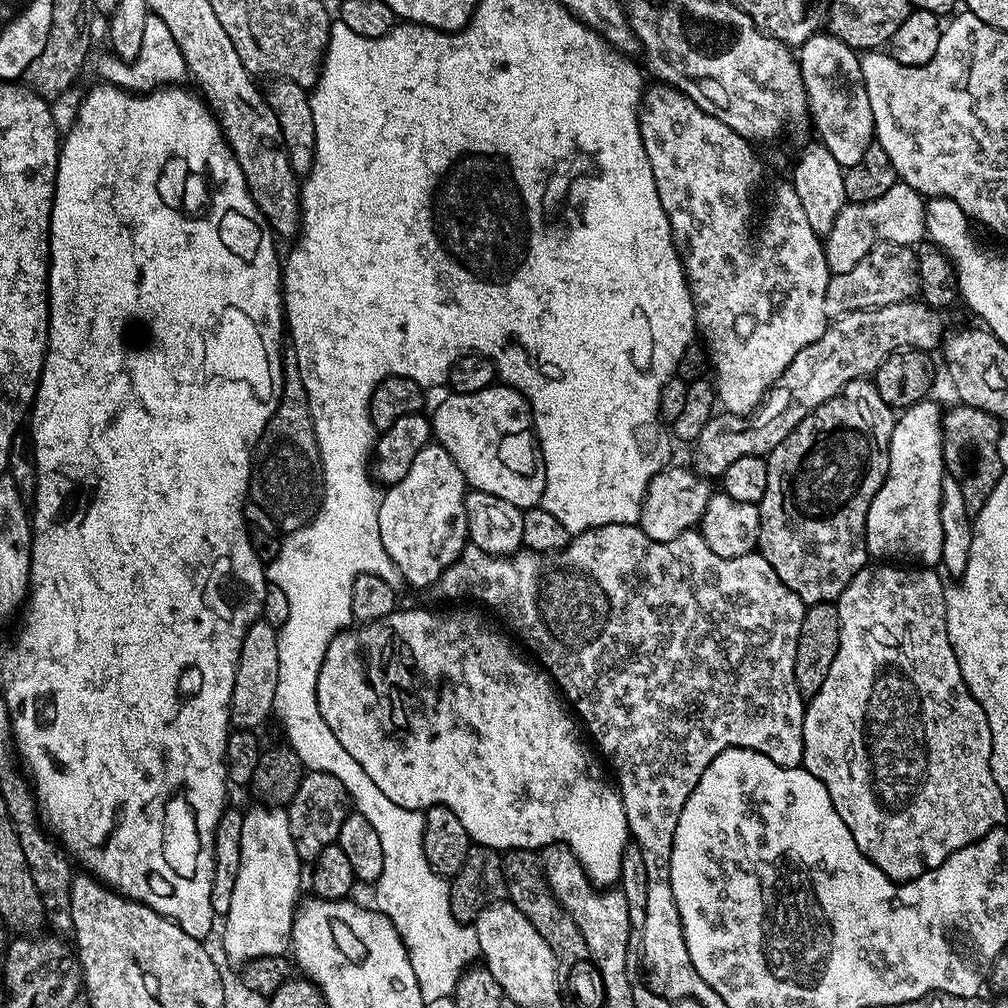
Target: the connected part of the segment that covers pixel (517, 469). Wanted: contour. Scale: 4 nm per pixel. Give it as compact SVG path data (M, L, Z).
M497 382L491 388L478 390L478 394L448 394L448 397L430 416L431 435L458 466L469 489L494 494L518 506L521 510L537 507L544 493L544 478L538 474L542 461L536 443L536 429L532 426L532 407L516 388Z

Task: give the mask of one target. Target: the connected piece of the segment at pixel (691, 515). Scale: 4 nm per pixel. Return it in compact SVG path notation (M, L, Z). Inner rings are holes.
M665 466L648 483L648 488L644 491L644 501L640 507L638 527L654 542L670 542L683 532L695 529L714 491L713 485L708 485L711 483L691 467L688 467L689 469L672 467Z

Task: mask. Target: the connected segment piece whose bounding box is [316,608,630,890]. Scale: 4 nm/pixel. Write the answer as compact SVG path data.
M408 608L405 612L397 610L386 618L375 620L369 624L345 628L330 642L320 667L316 686L318 710L322 714L322 718L326 718L326 726L330 726L330 730L334 730L334 738L338 738L338 742L342 742L342 750L346 750L346 754L350 754L350 758L354 758L354 762L358 762L358 766L362 766L362 770L366 770L366 774L370 774L374 786L378 786L378 790L382 790L382 794L386 794L386 798L390 798L390 802L413 810L427 810L435 804L446 806L451 812L458 814L462 826L466 826L469 841L487 848L539 850L546 847L547 844L565 844L578 858L578 862L584 867L586 874L597 888L611 889L620 883L622 854L630 843L626 810L617 785L610 779L605 765L601 763L597 753L590 747L589 741L582 731L581 721L574 715L573 709L562 699L552 677L537 667L521 651L515 639L512 639L513 641L507 640L483 616L485 613L480 612L444 613L427 612L424 608Z

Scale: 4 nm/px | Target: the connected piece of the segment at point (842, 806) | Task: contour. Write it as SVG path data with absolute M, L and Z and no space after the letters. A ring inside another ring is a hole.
M876 562L854 574L854 578L848 583L838 601L840 609L838 654L834 654L834 662L830 662L830 674L826 674L826 682L822 682L822 690L818 690L818 694L810 697L804 710L803 768L814 774L814 778L818 778L822 786L826 786L830 794L830 802L834 802L834 810L838 810L838 818L842 818L842 822L846 822L846 830L854 834L854 842L858 842L858 850L862 850L862 854L866 854L866 858L870 858L874 866L878 866L891 880L897 882L921 876L931 868L942 866L942 862L946 862L949 854L970 846L975 840L981 840L991 828L1005 823L1006 801L1002 798L1002 790L998 790L998 782L994 782L994 774L990 770L992 753L990 726L982 706L972 697L962 678L958 658L954 658L954 650L948 641L944 605L946 584L940 581L941 573L937 572L932 568Z

